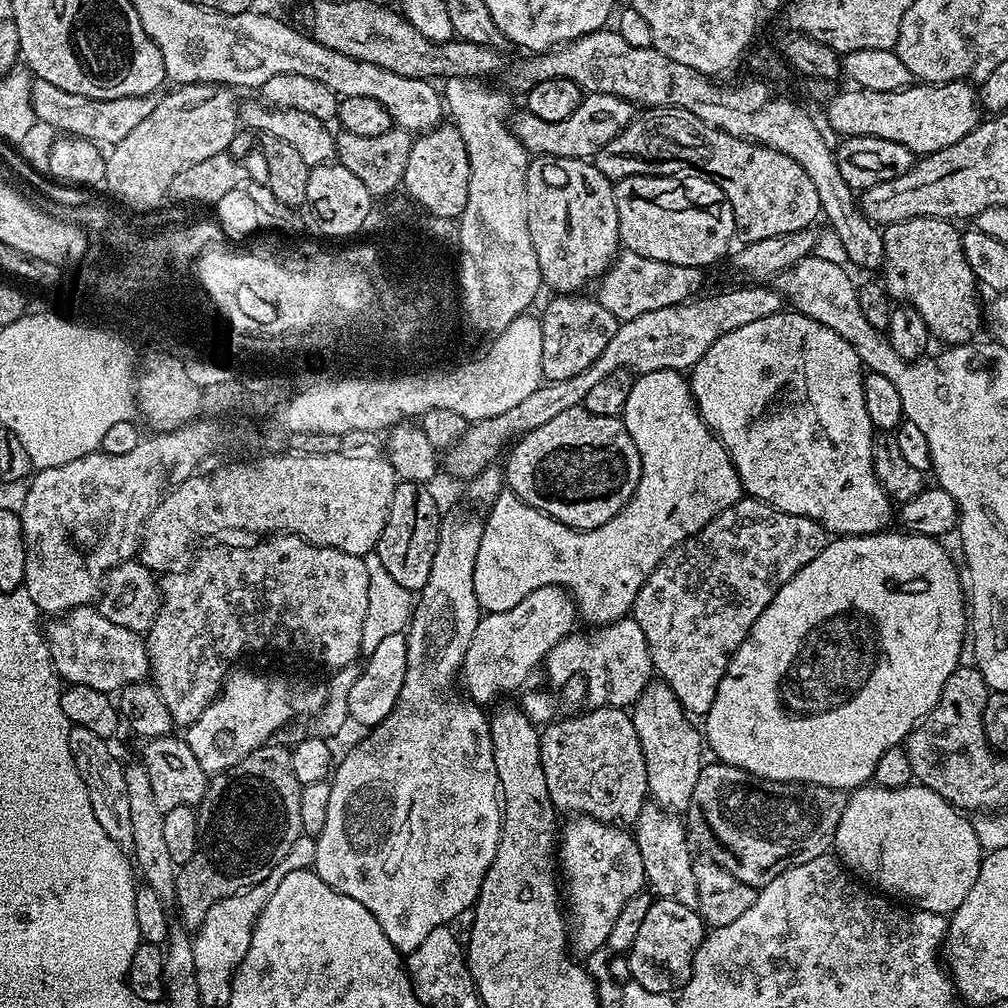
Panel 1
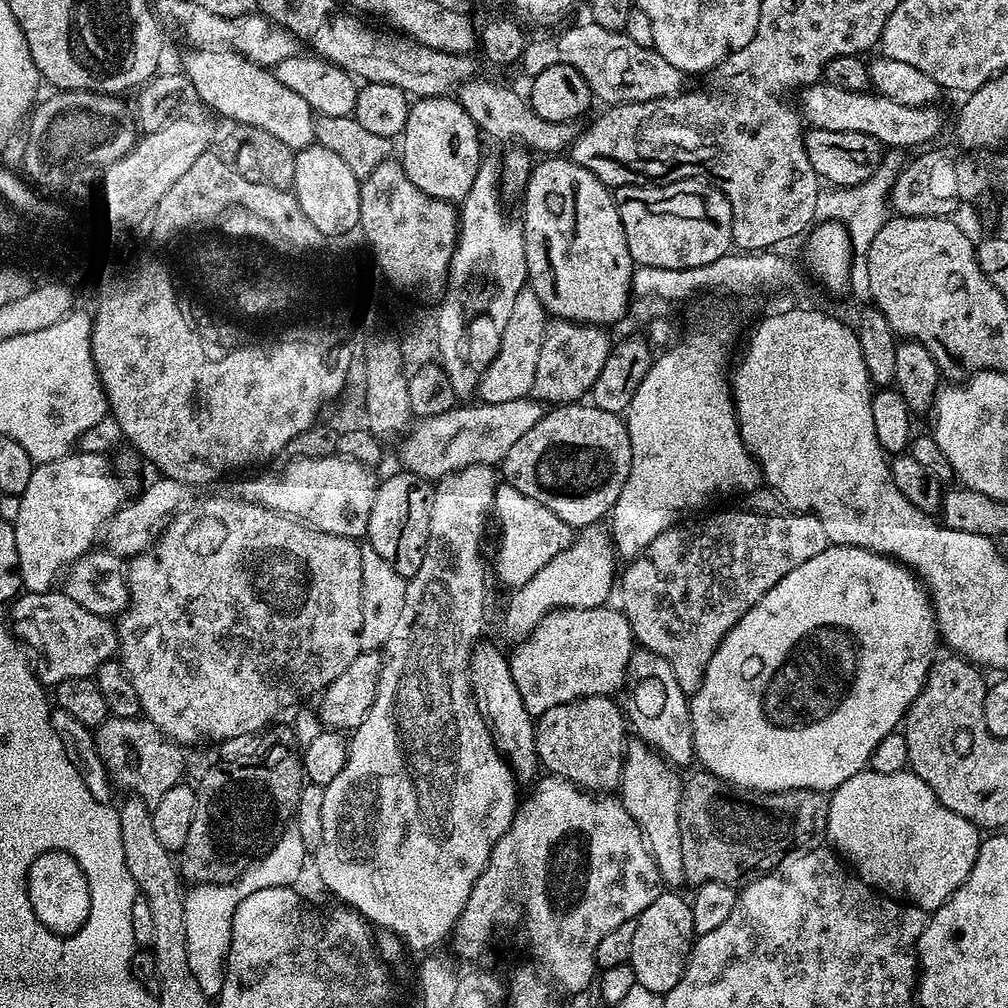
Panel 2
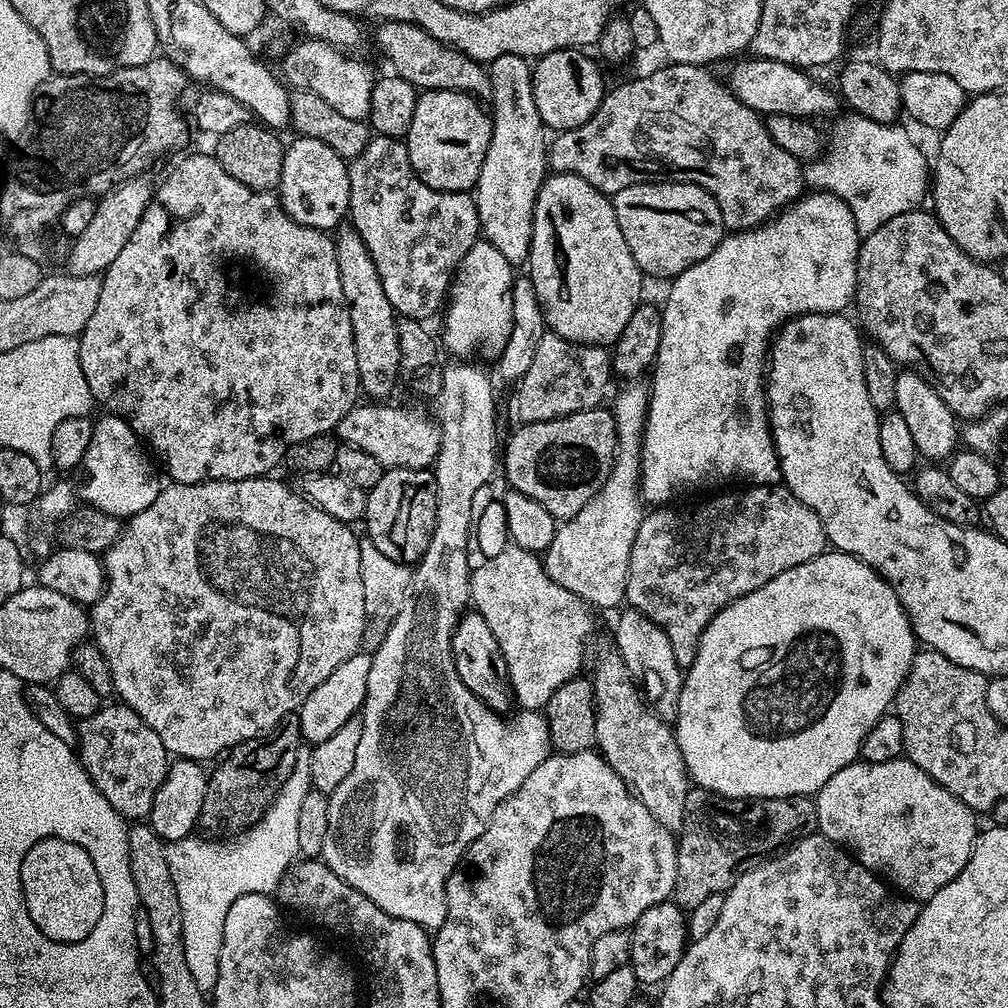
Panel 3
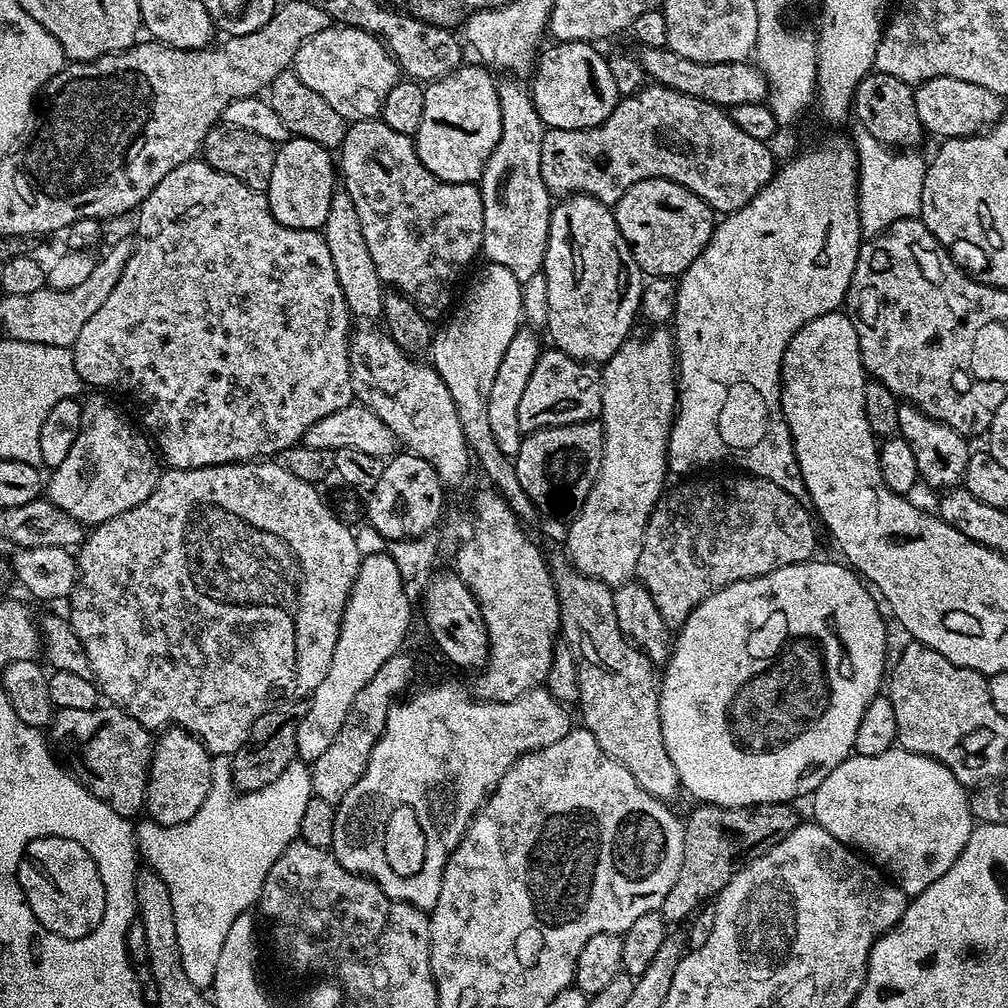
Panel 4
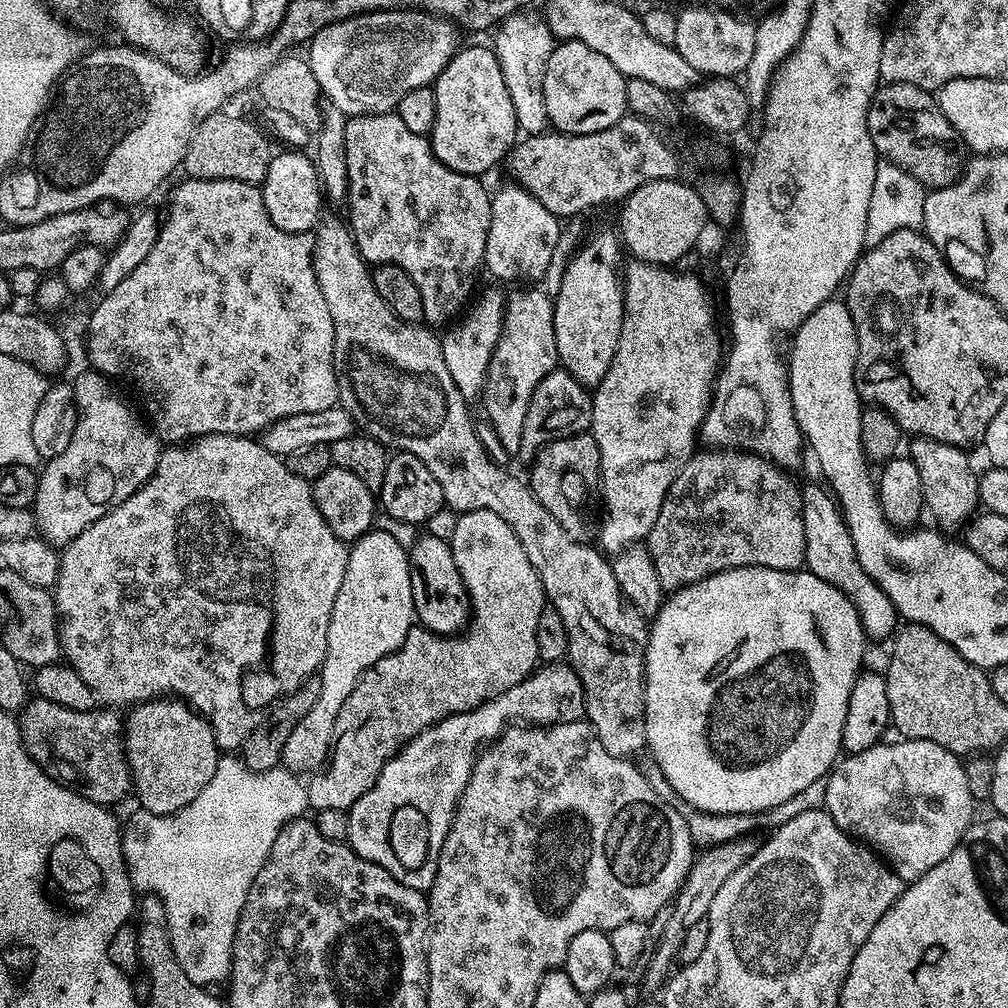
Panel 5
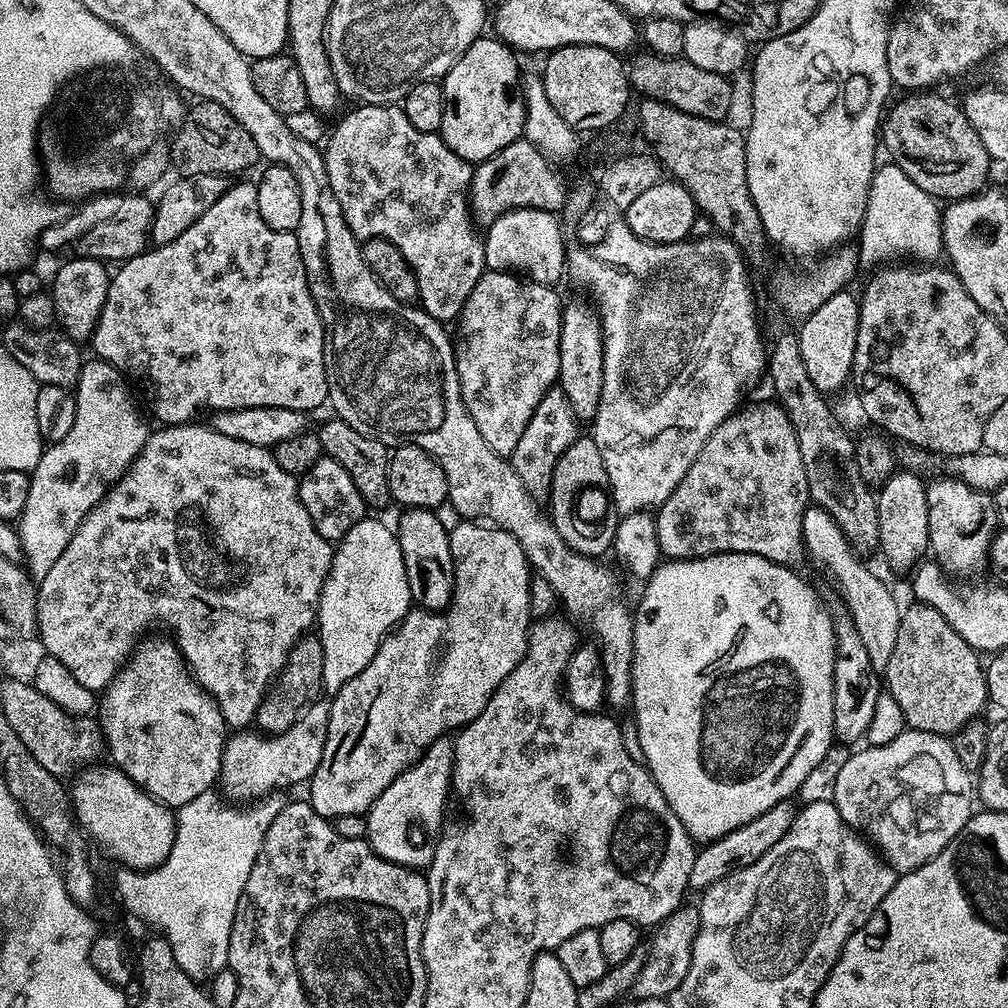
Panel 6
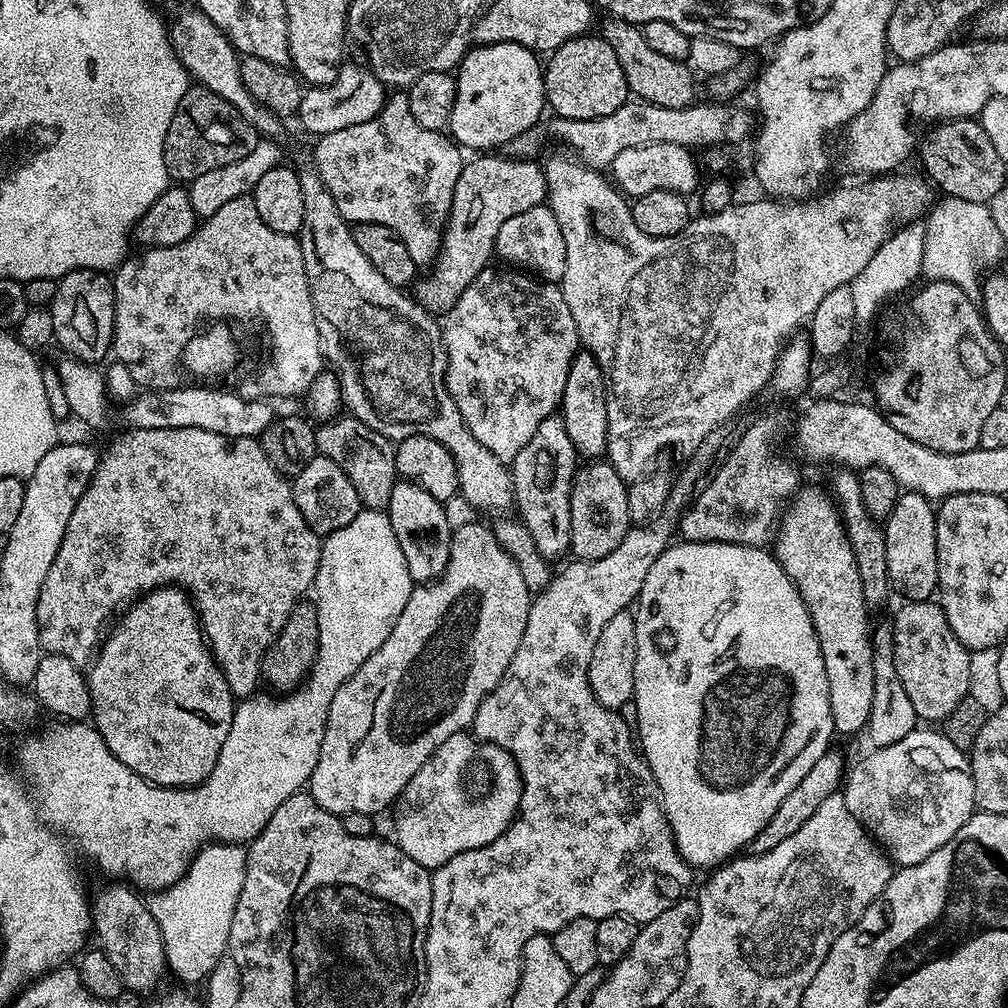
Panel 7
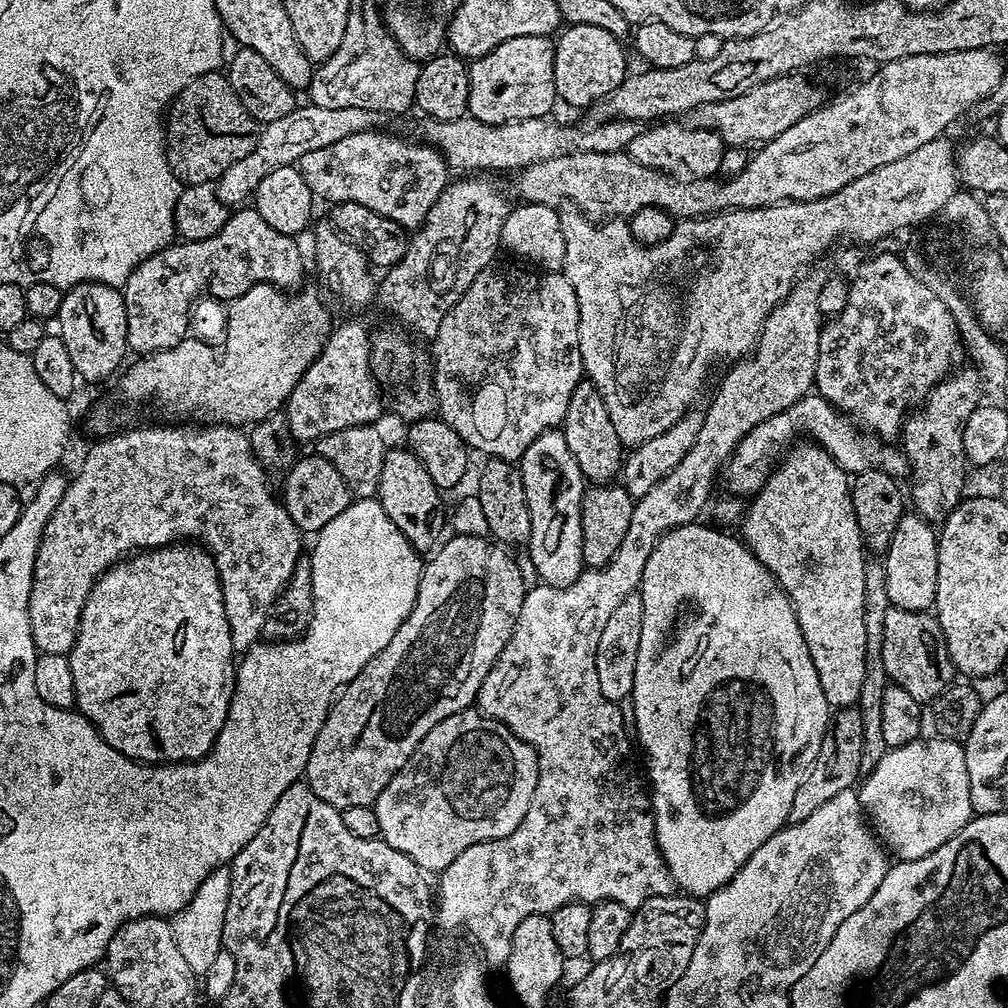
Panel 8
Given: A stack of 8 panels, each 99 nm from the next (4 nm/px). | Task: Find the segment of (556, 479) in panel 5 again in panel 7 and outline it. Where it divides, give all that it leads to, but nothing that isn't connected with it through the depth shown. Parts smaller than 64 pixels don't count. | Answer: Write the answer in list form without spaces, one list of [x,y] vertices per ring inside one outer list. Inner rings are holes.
[[[584,462],[577,467],[570,490],[570,552],[578,560],[601,560],[618,547],[626,538],[630,521],[628,518],[628,484],[607,462]]]

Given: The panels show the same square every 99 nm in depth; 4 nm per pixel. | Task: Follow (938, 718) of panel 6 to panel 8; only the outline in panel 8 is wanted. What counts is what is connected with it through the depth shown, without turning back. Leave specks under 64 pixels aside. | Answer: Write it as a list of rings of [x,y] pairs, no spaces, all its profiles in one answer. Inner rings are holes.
[[[889,607],[882,630],[882,666],[889,681],[902,686],[902,690],[906,690],[906,694],[921,706],[935,700],[953,683],[952,659],[948,657],[946,642],[935,615]]]

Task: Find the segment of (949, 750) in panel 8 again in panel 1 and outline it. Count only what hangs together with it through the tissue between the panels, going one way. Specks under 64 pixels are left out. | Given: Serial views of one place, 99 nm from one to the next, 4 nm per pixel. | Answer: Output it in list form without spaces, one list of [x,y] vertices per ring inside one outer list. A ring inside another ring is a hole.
[[[915,782],[904,788],[861,786],[855,789],[846,802],[846,810],[842,810],[834,848],[845,869],[871,885],[877,893],[900,902],[917,900],[920,910],[943,914],[962,906],[966,894],[970,894],[970,886],[974,886],[978,878],[982,859],[975,823],[961,809],[934,794],[934,790]]]

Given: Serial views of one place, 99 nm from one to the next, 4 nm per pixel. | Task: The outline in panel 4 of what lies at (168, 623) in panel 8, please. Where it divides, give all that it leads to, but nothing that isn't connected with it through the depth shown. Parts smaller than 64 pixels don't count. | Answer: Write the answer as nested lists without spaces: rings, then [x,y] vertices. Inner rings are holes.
[[[169,726],[163,729],[155,737],[148,767],[147,815],[162,826],[178,826],[194,818],[198,806],[206,802],[206,794],[212,785],[212,762],[213,757],[204,743],[185,728]]]

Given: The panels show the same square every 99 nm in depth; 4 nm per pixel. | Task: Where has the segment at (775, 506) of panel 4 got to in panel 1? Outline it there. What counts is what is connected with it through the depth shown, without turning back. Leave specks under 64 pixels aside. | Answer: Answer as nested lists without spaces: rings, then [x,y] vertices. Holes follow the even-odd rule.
[[[741,498],[692,539],[664,555],[638,590],[630,616],[646,634],[655,675],[674,690],[685,712],[696,718],[707,716],[730,658],[762,610],[806,562],[822,554],[829,539],[823,526],[810,518],[786,514],[761,500]]]

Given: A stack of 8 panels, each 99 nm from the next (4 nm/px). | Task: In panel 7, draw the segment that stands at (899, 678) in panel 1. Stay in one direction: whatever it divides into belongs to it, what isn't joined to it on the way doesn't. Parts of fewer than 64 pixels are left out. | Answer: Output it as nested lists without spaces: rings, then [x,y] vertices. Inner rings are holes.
[[[684,540],[683,542],[679,542],[680,544],[676,543],[677,542],[669,543],[667,550],[654,562],[654,566],[650,566],[650,574],[646,574],[646,582],[642,582],[642,590],[634,605],[634,615],[636,618],[634,690],[632,691],[632,700],[634,701],[634,705],[636,704],[636,724],[634,720],[634,728],[638,733],[639,751],[642,753],[644,759],[648,761],[650,770],[658,782],[660,800],[664,804],[664,813],[670,822],[672,833],[674,834],[676,845],[682,854],[682,858],[687,864],[691,864],[693,869],[700,870],[700,868],[708,868],[707,870],[712,870],[733,859],[741,849],[754,839],[758,834],[758,830],[762,830],[762,826],[766,826],[766,822],[770,822],[770,818],[774,818],[774,810],[778,810],[778,806],[782,806],[782,798],[786,798],[786,794],[790,794],[790,790],[794,790],[794,786],[798,786],[798,782],[802,782],[802,778],[806,778],[806,774],[810,774],[810,766],[814,766],[814,762],[818,762],[818,758],[822,758],[822,754],[829,751],[831,744],[828,743],[831,742],[832,736],[834,737],[836,727],[834,726],[834,718],[830,714],[830,686],[826,682],[826,666],[822,662],[822,650],[816,637],[814,622],[802,602],[802,594],[798,594],[794,582],[790,582],[790,578],[782,570],[780,563],[776,561],[775,555],[763,547],[753,546],[751,544],[694,542],[693,540]]]

